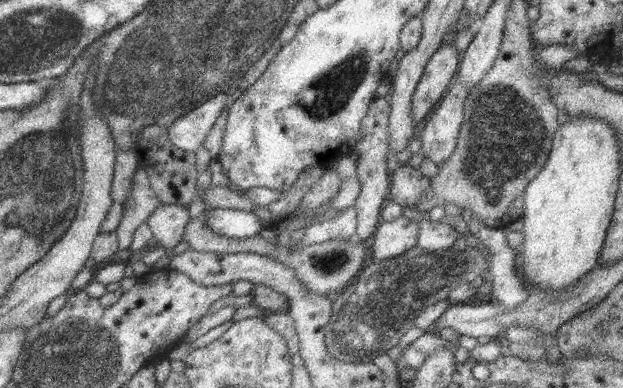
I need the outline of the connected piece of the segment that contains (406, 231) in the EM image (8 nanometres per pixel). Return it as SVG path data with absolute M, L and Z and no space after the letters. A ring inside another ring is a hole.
M408 213L390 222L381 221L374 232L373 260L378 261L403 254L407 249L416 246L417 235L417 223L410 222Z

